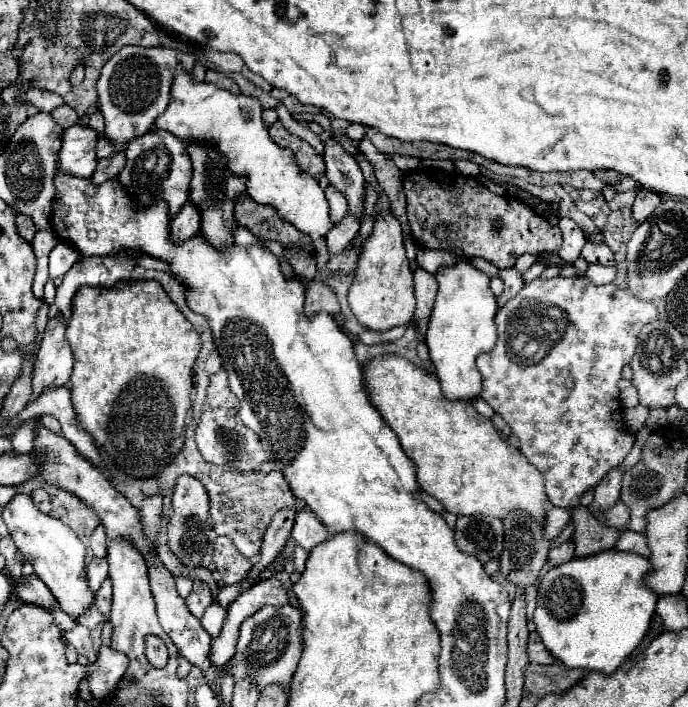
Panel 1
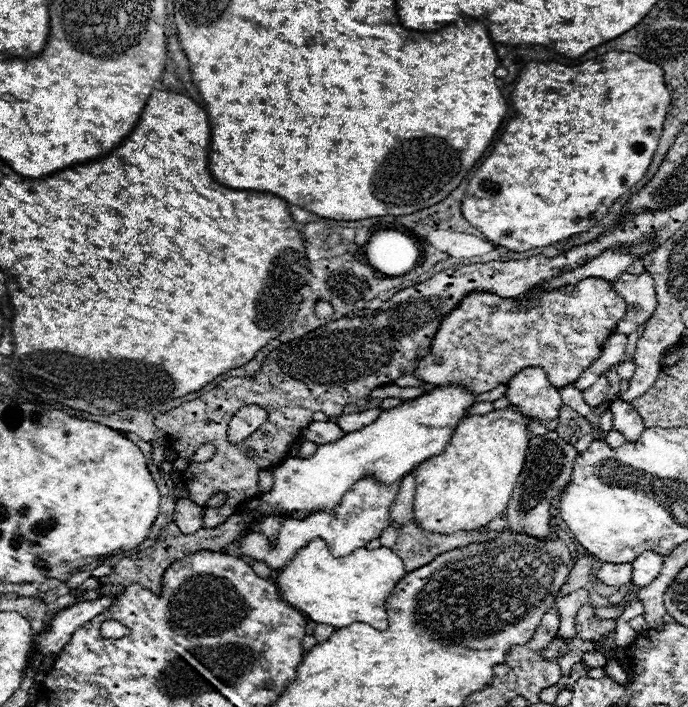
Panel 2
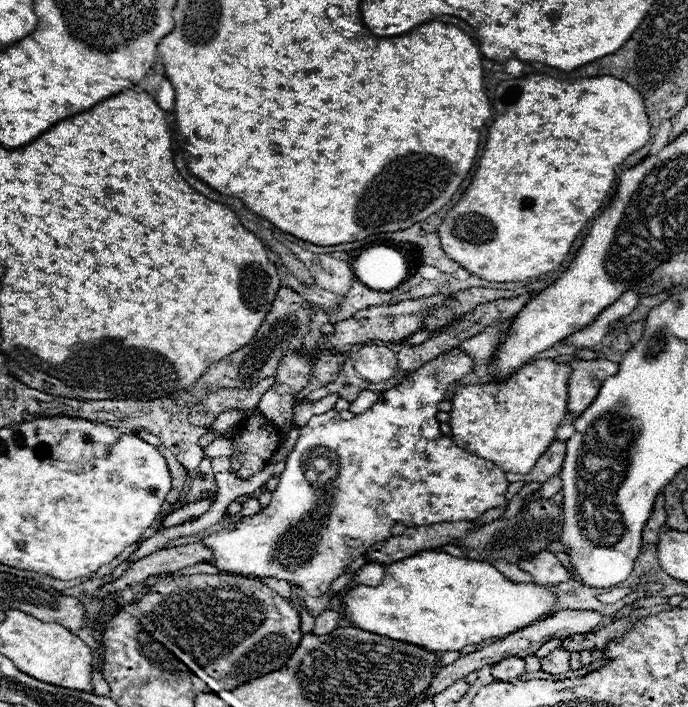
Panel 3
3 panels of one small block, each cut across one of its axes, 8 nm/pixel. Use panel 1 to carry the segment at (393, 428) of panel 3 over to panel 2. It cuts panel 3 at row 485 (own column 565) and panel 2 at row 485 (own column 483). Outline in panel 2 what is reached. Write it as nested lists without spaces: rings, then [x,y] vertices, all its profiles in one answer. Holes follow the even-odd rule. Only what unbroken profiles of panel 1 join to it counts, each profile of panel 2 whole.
[[[362,478],[354,484],[354,488],[350,492],[344,494],[340,506],[326,510],[326,512],[316,512],[316,514],[308,516],[306,520],[286,518],[282,522],[278,542],[274,548],[268,544],[268,540],[262,532],[248,532],[240,542],[240,550],[250,560],[266,562],[272,570],[284,568],[284,564],[296,554],[296,550],[300,550],[306,542],[310,542],[314,538],[326,540],[326,544],[334,556],[346,556],[346,554],[354,552],[354,548],[364,548],[370,540],[378,538],[382,528],[386,528],[390,524],[388,522],[388,508],[396,498],[398,486],[400,486],[400,482],[384,486],[384,484],[376,484],[372,478]]]

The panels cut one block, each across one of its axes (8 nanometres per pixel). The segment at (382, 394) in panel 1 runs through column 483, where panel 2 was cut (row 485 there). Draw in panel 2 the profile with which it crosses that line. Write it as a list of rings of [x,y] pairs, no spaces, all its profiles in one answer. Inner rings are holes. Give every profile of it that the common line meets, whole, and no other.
[[[492,410],[484,416],[466,416],[458,422],[450,442],[440,456],[432,456],[414,470],[416,496],[414,496],[414,522],[426,532],[458,532],[484,528],[492,518],[506,512],[514,484],[522,472],[524,456],[528,450],[528,418],[512,410]]]

